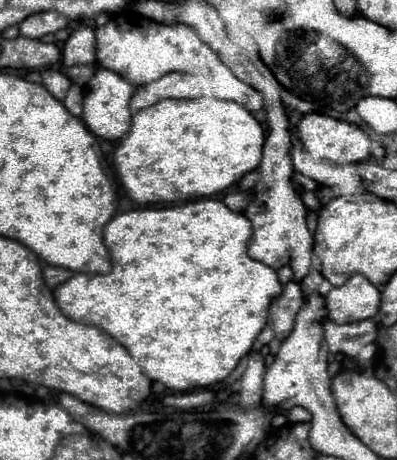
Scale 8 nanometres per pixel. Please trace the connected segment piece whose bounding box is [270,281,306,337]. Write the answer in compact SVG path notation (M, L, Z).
M288 281L282 287L282 293L272 301L270 305L270 313L272 313L272 321L274 321L274 329L278 333L278 337L286 337L288 331L292 329L298 311L304 307L304 297L300 293L300 285L294 281Z

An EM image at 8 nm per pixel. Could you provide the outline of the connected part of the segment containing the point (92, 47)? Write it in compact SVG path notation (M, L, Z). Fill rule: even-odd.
M76 25L62 47L62 65L72 67L78 63L96 61L96 33L88 25Z

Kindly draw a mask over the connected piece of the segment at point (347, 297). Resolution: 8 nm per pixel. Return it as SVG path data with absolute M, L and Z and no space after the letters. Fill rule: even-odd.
M354 273L344 285L332 287L324 297L326 317L336 323L372 319L378 313L378 305L378 289L360 273Z

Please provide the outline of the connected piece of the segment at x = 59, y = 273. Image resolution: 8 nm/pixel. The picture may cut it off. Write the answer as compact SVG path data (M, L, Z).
M44 265L42 273L44 273L46 287L50 287L50 289L54 289L56 285L60 285L62 281L66 281L68 277L74 275L70 269L66 269L66 267L54 267L54 265Z

